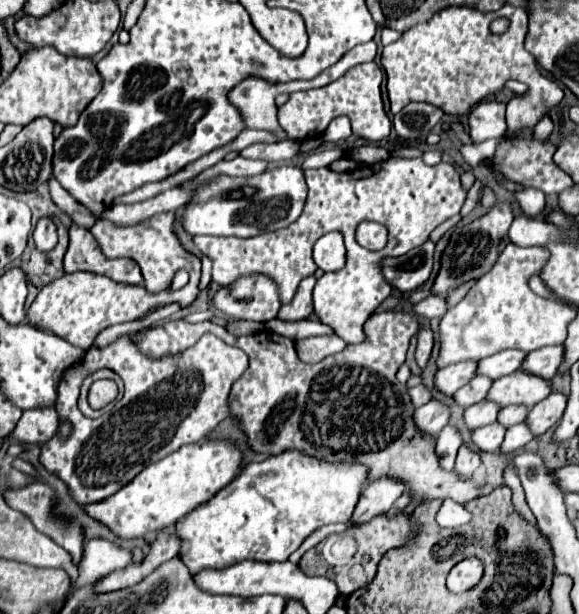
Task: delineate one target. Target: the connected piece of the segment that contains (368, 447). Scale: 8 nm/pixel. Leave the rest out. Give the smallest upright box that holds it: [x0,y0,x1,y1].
[137,312,483,504]

